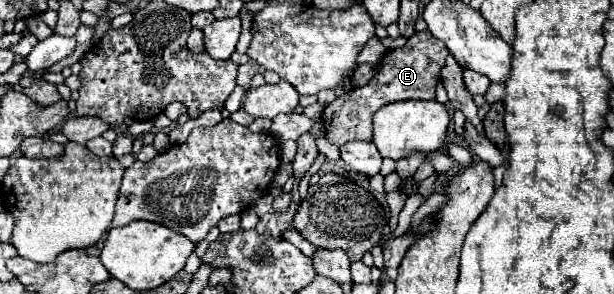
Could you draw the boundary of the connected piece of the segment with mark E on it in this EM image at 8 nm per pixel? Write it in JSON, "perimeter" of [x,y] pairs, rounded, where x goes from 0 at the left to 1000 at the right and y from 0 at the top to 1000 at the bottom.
{"perimeter":[[[700,105],[674,112],[655,167],[635,167],[622,194],[612,255],[593,296],[570,303],[528,364],[524,405],[531,432],[531,466],[550,500],[567,480],[606,480],[606,391],[622,357],[661,337],[707,337],[710,289],[717,276],[717,235],[723,228],[726,194],[726,160],[720,160],[720,146],[713,146],[713,133],[700,119]]]}

